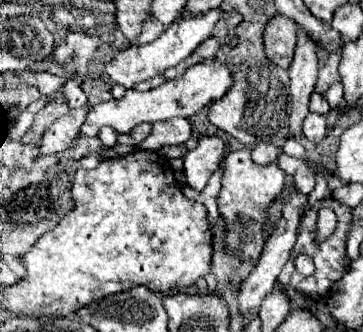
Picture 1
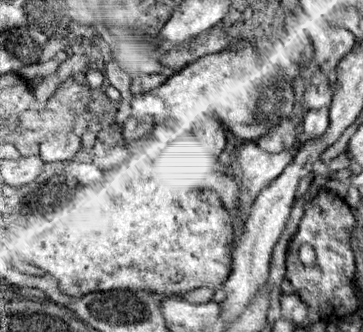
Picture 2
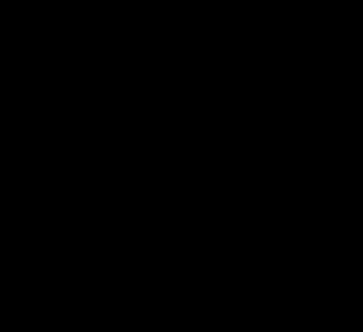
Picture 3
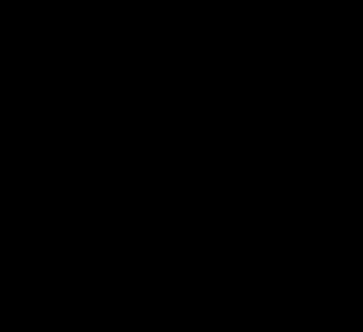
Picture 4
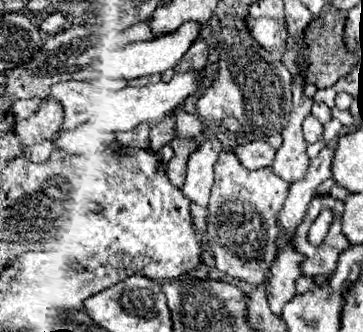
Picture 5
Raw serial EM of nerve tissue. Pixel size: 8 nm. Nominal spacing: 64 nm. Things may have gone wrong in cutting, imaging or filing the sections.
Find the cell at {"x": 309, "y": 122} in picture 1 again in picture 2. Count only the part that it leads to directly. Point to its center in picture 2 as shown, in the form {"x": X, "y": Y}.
{"x": 317, "y": 122}

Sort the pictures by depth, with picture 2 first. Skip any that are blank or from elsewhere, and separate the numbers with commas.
2, 1, 5

